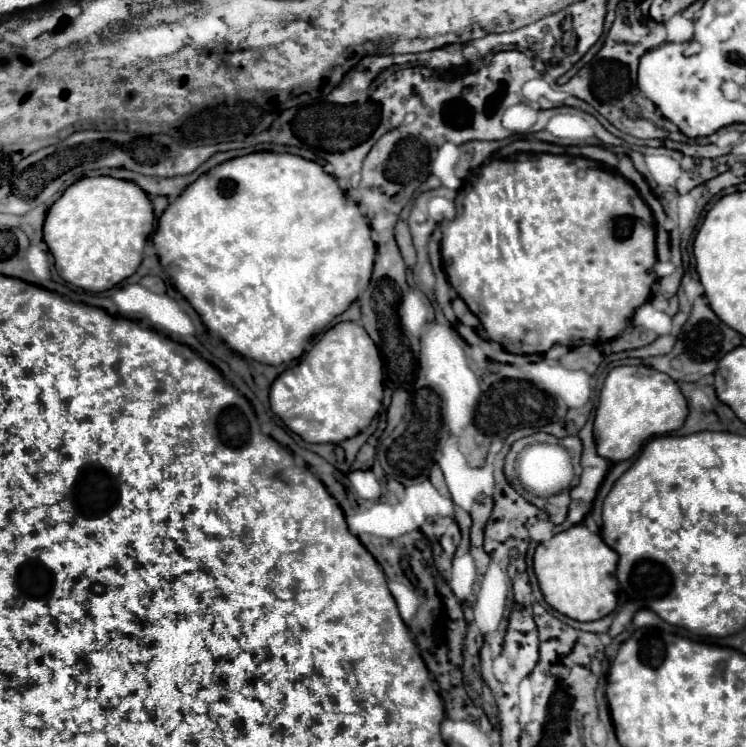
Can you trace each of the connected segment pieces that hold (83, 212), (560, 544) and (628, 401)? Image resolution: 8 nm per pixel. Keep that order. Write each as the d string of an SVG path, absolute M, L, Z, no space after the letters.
M95 176L74 182L52 204L44 224L44 242L48 244L48 250L54 256L54 266L60 278L88 292L106 292L138 270L142 262L144 244L152 232L154 232L152 202L140 186L128 180L116 180L111 176Z
M576 524L540 542L534 554L534 572L544 600L560 614L580 622L604 618L617 607L616 564L618 554L584 524Z
M618 366L610 370L600 390L594 418L598 454L610 462L632 458L648 438L678 430L688 416L688 404L678 384L664 372L650 366Z

